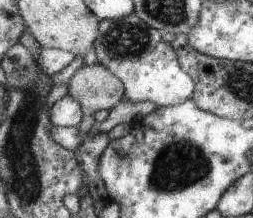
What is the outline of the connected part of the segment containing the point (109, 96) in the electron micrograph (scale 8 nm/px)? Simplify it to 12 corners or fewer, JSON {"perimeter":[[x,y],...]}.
{"perimeter":[[83,64],[68,92],[81,102],[88,135],[98,110],[112,110],[124,83],[105,64]]}

